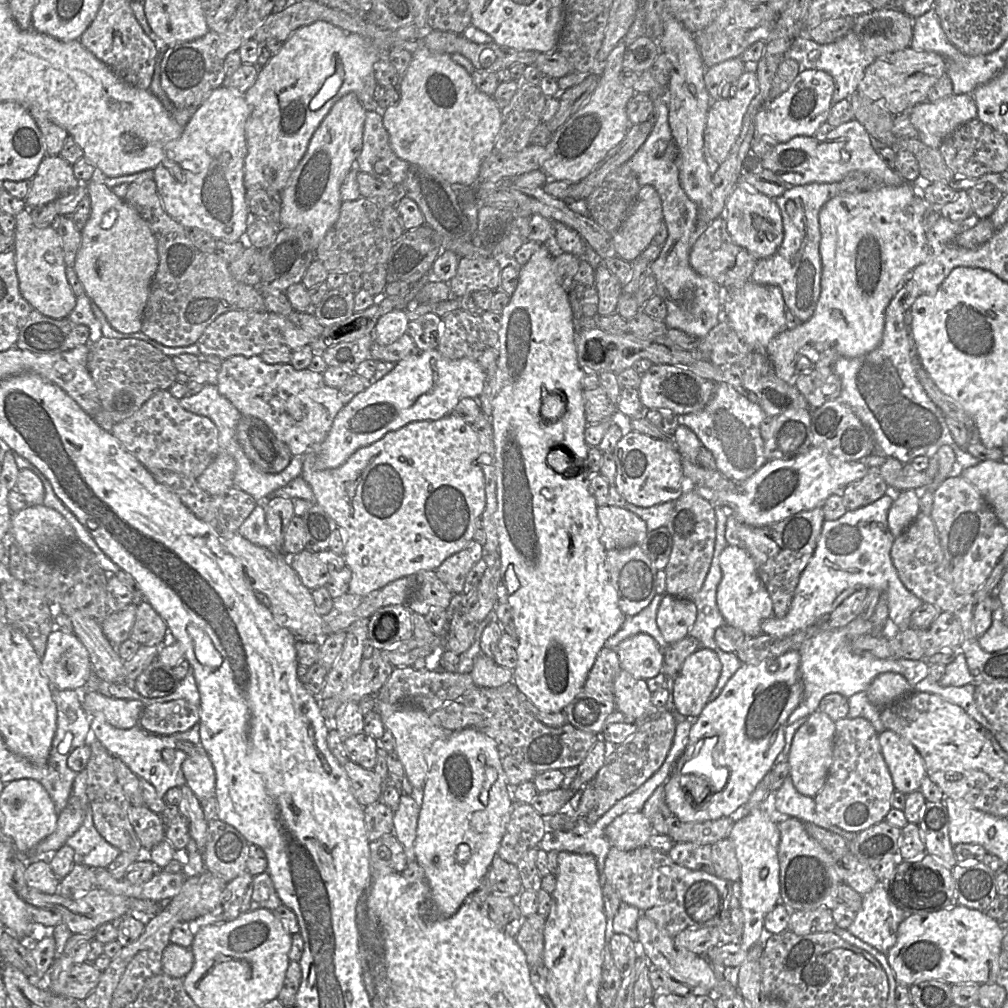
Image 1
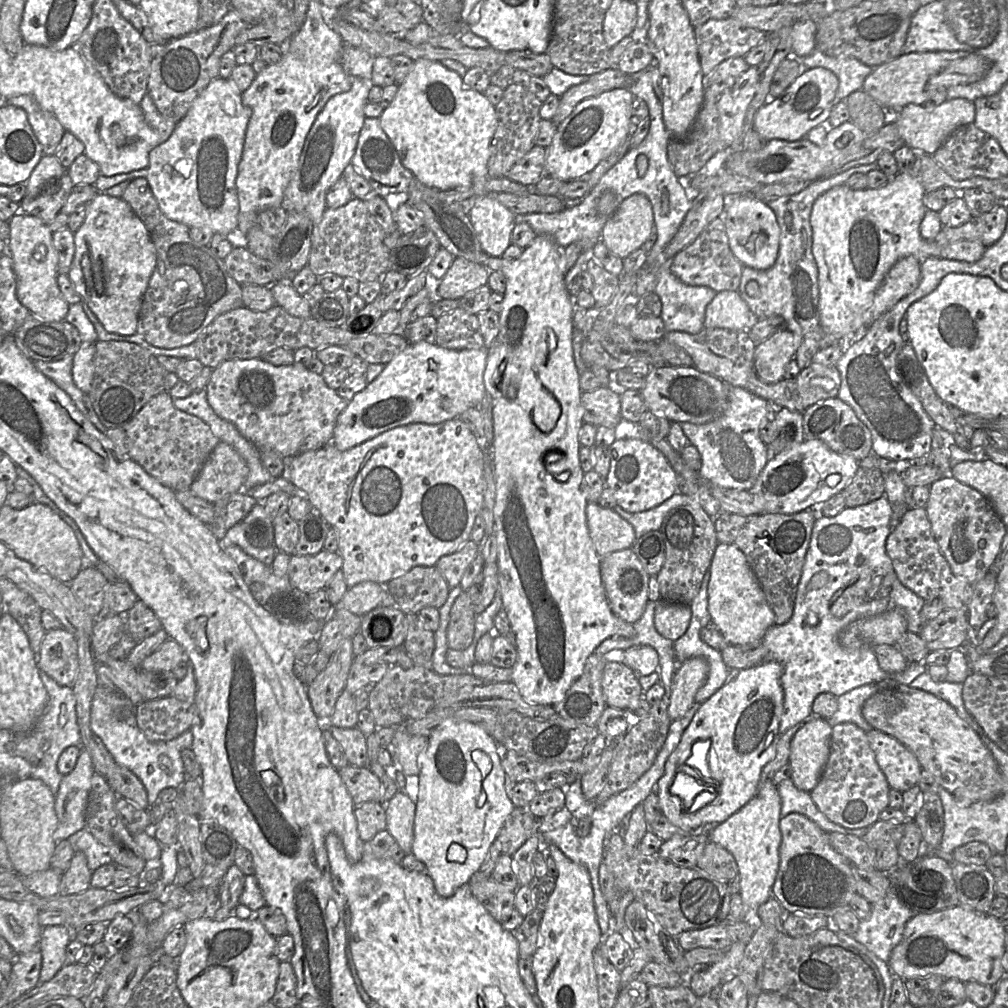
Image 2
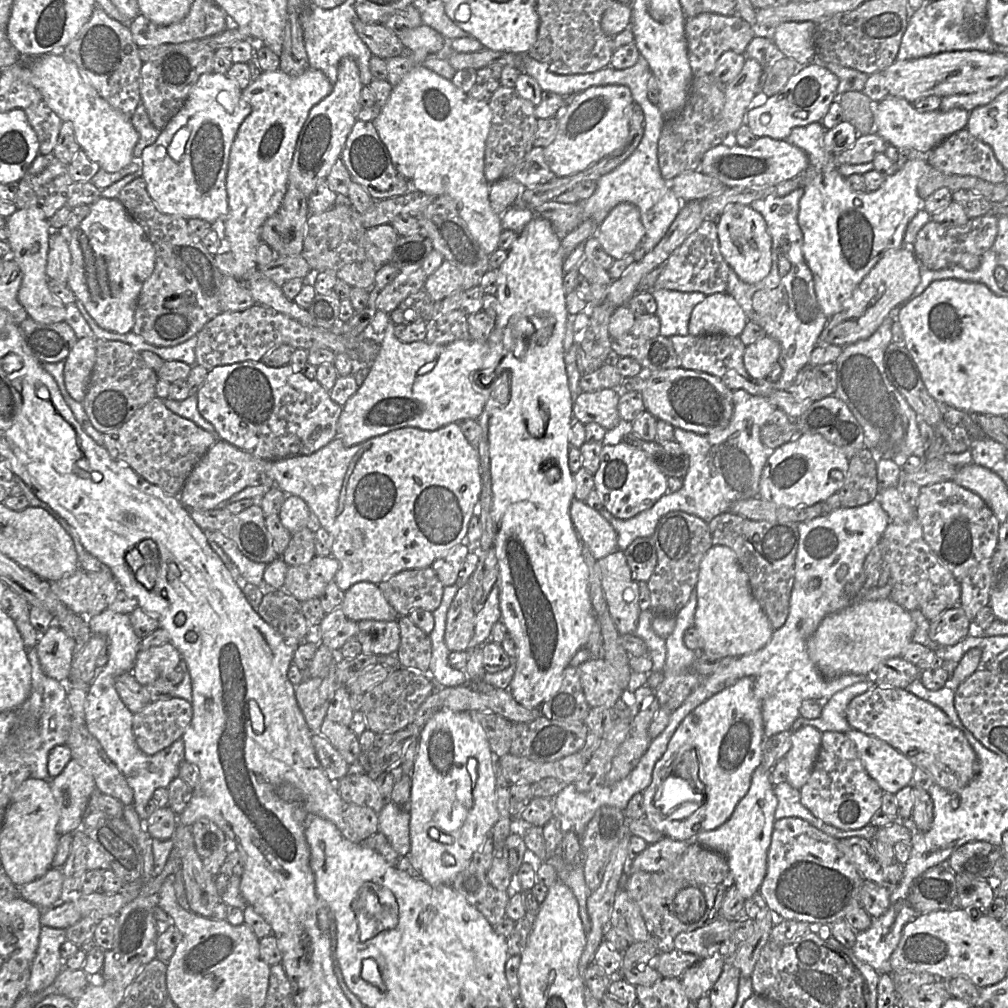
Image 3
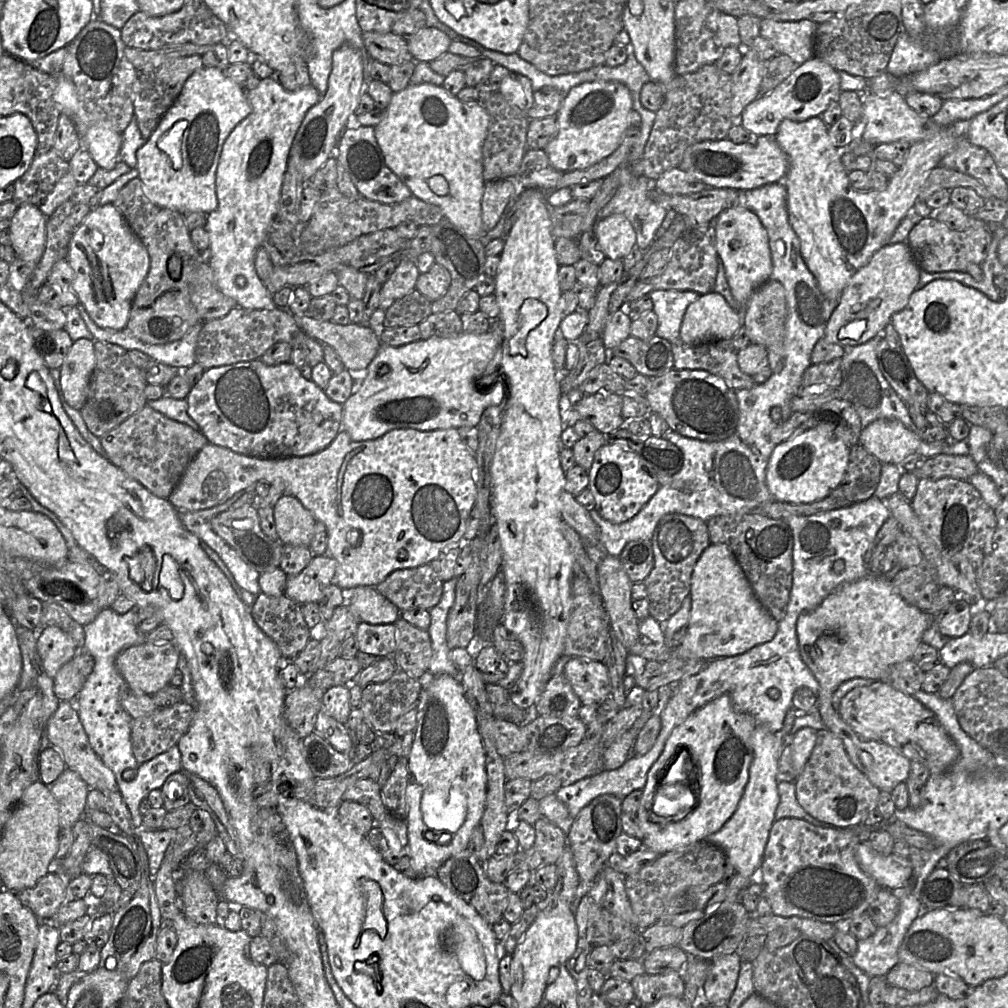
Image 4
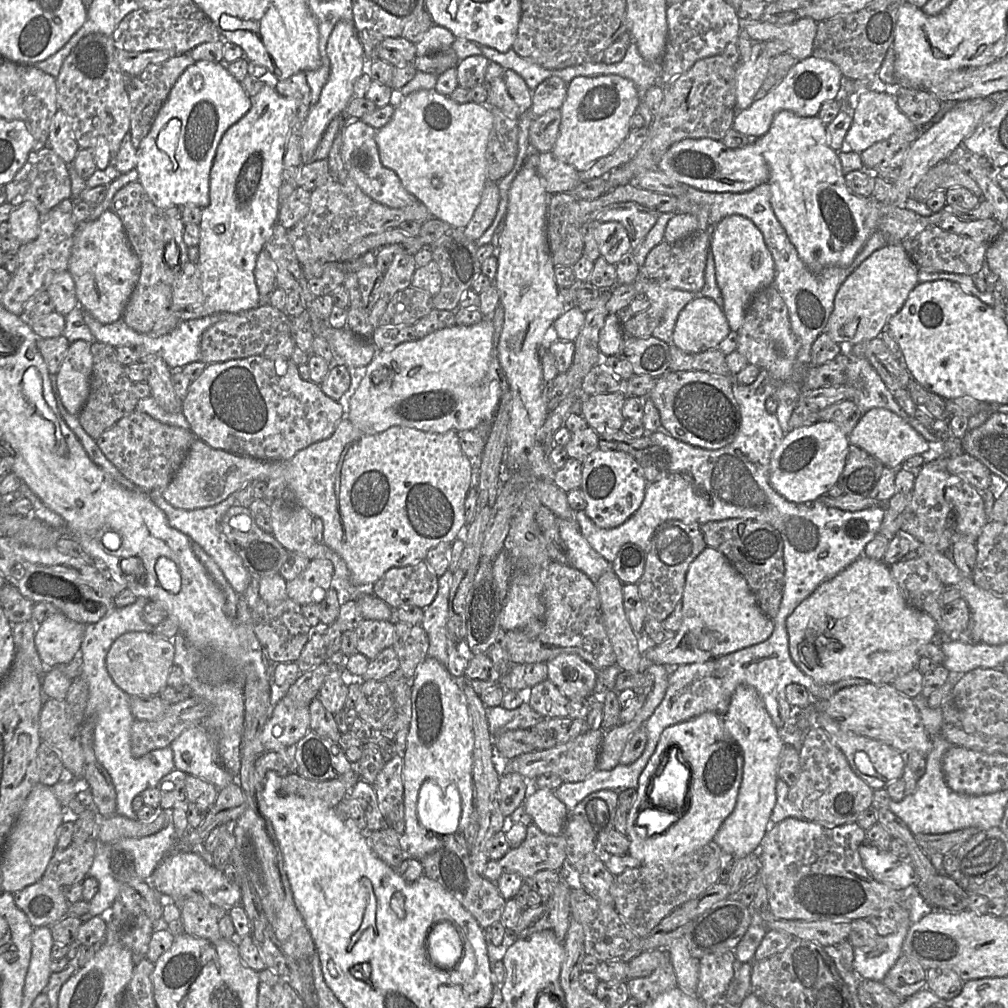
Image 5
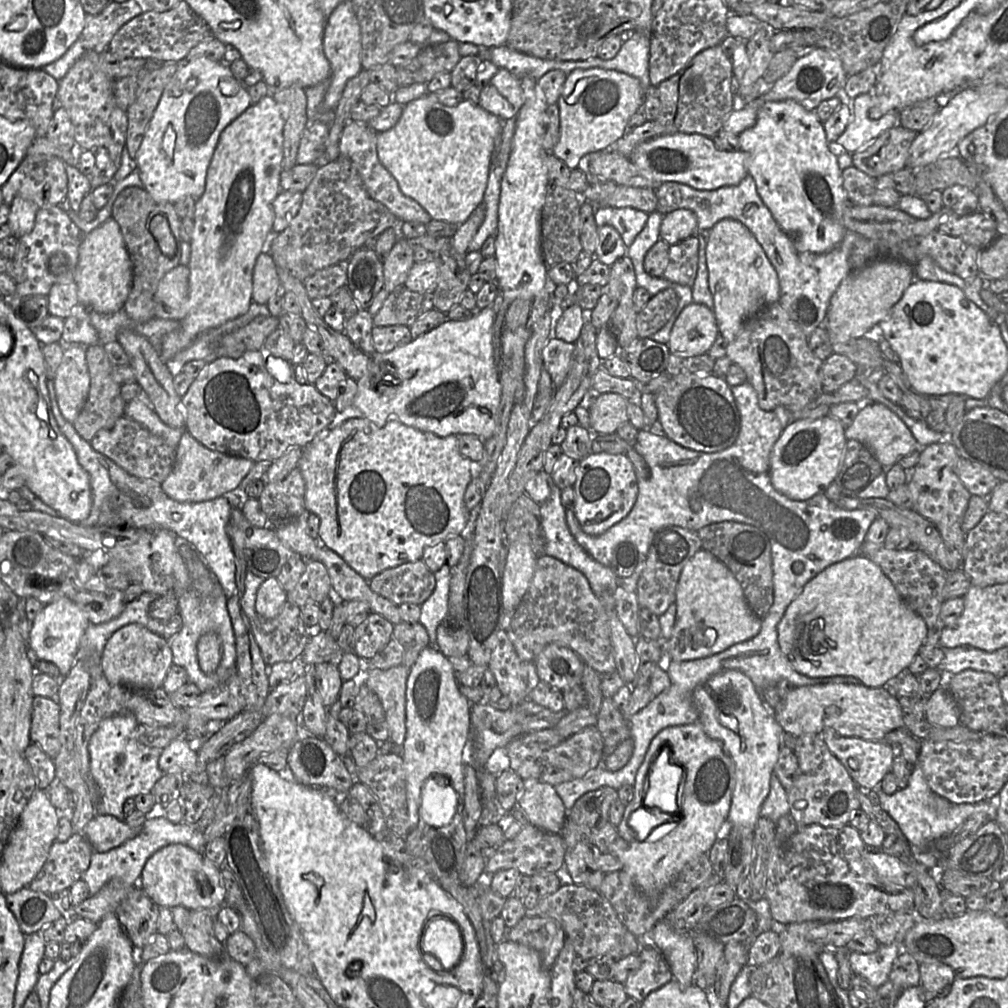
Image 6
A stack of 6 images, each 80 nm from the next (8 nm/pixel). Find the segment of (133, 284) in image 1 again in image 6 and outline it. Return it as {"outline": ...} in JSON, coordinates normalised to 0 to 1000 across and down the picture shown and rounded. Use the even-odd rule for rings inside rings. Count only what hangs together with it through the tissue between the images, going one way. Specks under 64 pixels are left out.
{"outline":[[[108,215],[96,226],[84,232],[78,245],[73,272],[77,299],[87,308],[102,312],[113,311],[122,306],[129,289],[131,276],[131,261],[118,222]]]}

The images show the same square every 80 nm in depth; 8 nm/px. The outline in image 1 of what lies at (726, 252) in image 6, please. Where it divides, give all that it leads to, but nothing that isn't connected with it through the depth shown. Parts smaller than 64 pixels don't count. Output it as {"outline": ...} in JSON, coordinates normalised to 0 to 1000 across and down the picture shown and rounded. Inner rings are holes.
{"outline":[[[732,182],[726,188],[720,200],[718,217],[727,240],[752,258],[769,252],[777,239],[776,215],[769,198],[740,184]]]}

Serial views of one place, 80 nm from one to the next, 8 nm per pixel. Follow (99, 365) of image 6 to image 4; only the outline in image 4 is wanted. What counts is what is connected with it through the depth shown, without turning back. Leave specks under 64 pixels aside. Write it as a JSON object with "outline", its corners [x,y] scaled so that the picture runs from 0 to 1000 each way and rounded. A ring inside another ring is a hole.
{"outline":[[[93,338],[93,349],[94,363],[87,394],[79,408],[86,426],[99,435],[146,401],[143,386],[147,380],[141,365],[131,360],[124,345],[108,339]]]}

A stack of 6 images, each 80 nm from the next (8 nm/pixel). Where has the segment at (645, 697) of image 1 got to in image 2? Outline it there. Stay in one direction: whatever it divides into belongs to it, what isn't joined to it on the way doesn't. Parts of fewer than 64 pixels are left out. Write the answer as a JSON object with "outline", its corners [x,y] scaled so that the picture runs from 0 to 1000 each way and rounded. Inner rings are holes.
{"outline":[[[602,657],[596,676],[601,699],[616,704],[630,704],[638,689],[633,672],[617,657]]]}

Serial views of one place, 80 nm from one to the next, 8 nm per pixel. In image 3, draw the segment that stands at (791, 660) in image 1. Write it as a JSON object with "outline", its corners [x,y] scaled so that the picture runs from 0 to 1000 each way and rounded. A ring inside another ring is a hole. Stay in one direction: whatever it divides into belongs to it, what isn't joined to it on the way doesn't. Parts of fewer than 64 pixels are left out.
{"outline":[[[744,672],[734,673],[691,700],[671,723],[660,747],[649,760],[645,779],[637,786],[640,811],[645,819],[658,830],[688,834],[693,826],[718,817],[743,784],[746,768],[756,756],[759,733],[755,696],[748,688],[748,676]],[[682,740],[688,740],[690,745],[693,773],[697,778],[696,795],[688,798],[677,798],[677,793],[663,787],[663,782],[656,788],[661,779],[665,782],[665,770],[673,769]]]}

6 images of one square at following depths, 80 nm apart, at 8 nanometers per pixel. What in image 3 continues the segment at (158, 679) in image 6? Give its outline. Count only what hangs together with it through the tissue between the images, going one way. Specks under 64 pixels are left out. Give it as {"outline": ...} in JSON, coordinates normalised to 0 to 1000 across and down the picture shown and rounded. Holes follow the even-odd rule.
{"outline":[[[170,637],[145,645],[138,645],[130,665],[140,680],[150,679],[167,671],[178,660],[180,649]]]}

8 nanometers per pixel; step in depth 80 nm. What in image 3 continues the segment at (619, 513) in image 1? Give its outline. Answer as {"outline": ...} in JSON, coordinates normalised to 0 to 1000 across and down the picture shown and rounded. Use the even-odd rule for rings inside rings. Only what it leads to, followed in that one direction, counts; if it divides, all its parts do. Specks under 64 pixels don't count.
{"outline":[[[569,494],[565,513],[575,535],[590,555],[594,556],[612,547],[612,529],[592,506]]]}

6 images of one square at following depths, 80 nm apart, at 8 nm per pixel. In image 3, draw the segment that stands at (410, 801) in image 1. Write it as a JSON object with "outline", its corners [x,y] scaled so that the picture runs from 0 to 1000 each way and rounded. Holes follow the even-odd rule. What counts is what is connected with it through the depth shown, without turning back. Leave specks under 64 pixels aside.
{"outline":[[[389,795],[383,796],[376,806],[376,824],[397,849],[404,849],[407,843],[405,800],[400,801]]]}

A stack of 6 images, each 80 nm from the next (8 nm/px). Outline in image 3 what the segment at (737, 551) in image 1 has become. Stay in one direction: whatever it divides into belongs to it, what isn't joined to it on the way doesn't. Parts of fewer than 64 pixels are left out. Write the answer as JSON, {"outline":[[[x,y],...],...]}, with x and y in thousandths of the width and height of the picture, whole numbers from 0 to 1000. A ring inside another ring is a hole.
{"outline":[[[707,541],[698,551],[689,581],[691,601],[688,619],[696,635],[693,648],[734,652],[747,648],[765,634],[768,623],[748,592],[742,571],[729,548],[718,541]]]}

